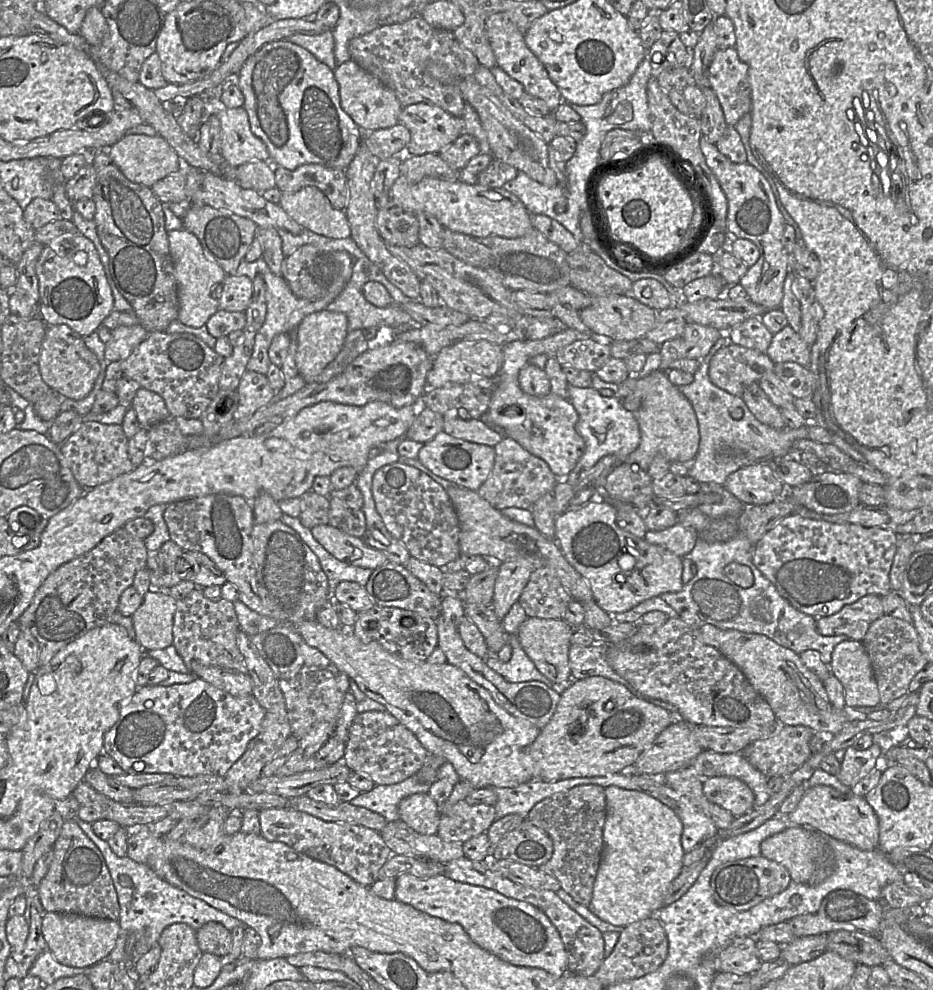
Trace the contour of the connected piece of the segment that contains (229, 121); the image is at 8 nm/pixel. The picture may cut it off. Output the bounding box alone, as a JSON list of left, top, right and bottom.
[217,107,270,168]

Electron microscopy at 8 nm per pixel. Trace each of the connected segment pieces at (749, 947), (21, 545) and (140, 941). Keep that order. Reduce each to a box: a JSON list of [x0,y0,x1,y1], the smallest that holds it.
[[716,937,762,974],[6,506,48,550],[74,817,244,964]]

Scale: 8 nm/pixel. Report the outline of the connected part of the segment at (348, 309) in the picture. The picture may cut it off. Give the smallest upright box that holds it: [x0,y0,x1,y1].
[329,263,414,332]

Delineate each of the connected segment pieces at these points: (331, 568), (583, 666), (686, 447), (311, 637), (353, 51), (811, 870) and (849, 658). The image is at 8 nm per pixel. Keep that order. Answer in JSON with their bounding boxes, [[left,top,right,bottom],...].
[[281,513,372,597],[568,643,629,685],[625,370,700,472],[295,619,541,805],[348,16,480,117],[761,825,830,884],[829,639,881,707]]

